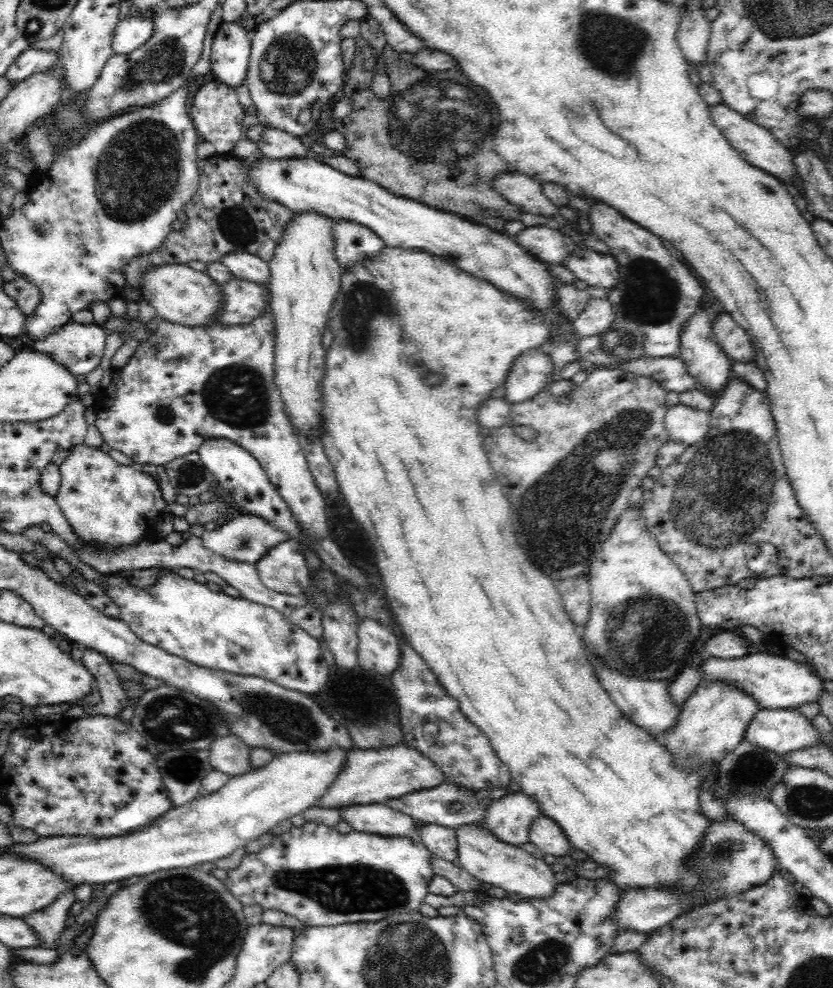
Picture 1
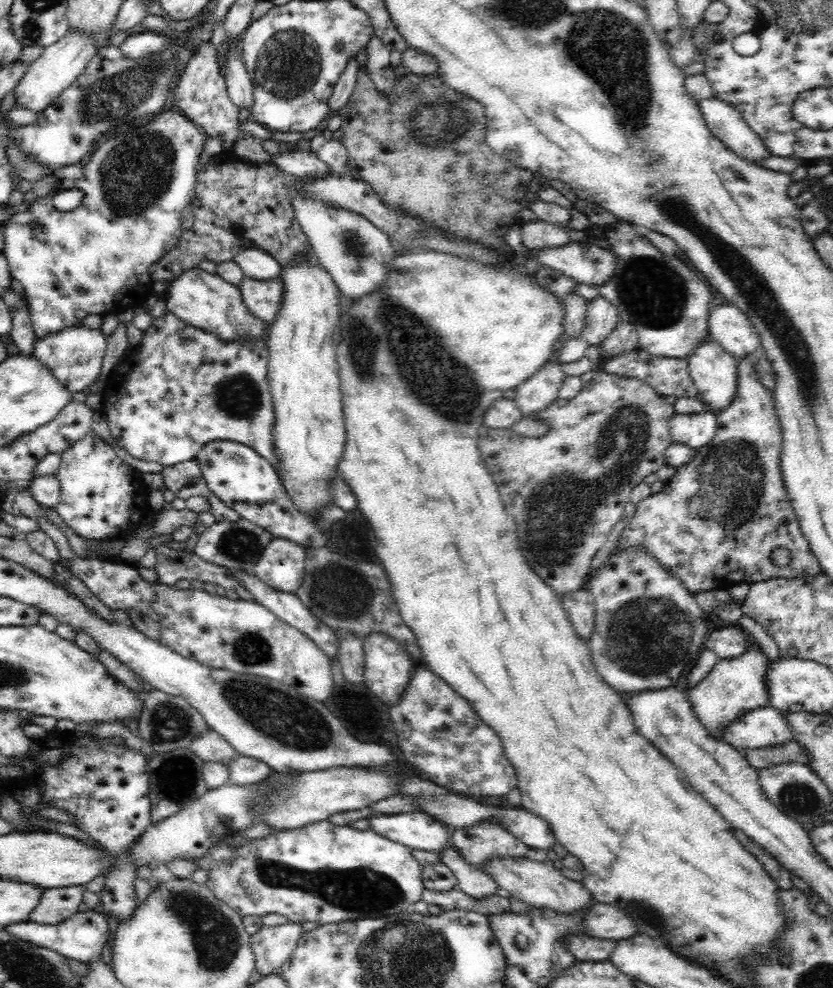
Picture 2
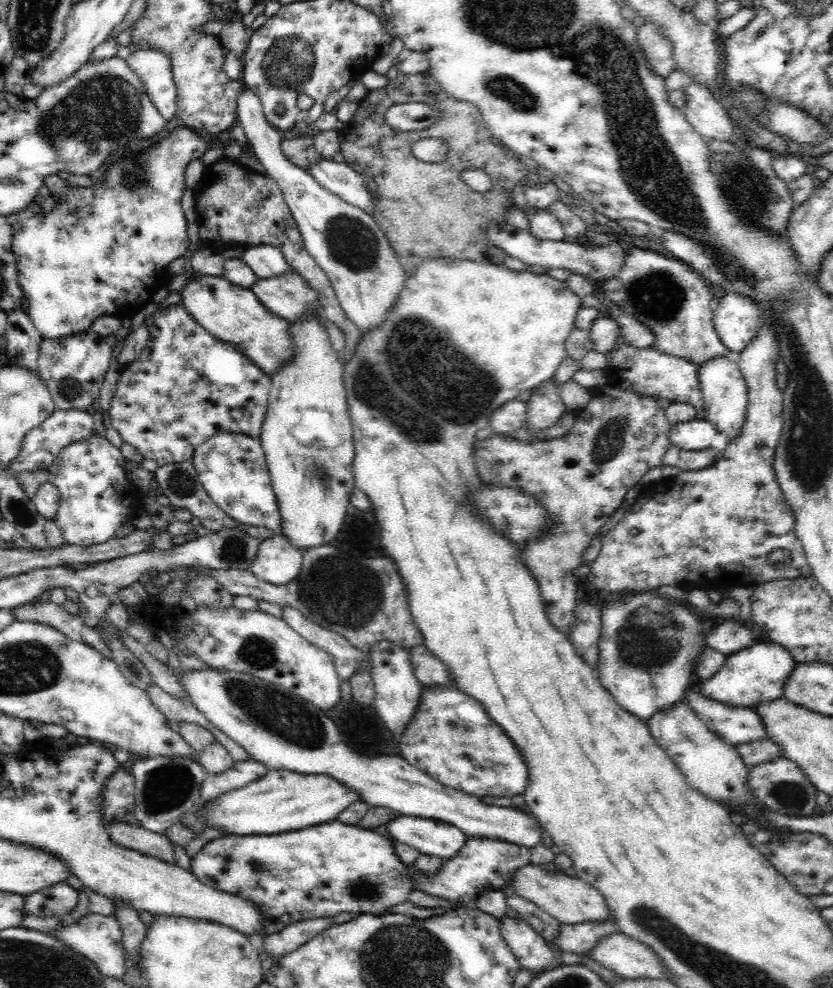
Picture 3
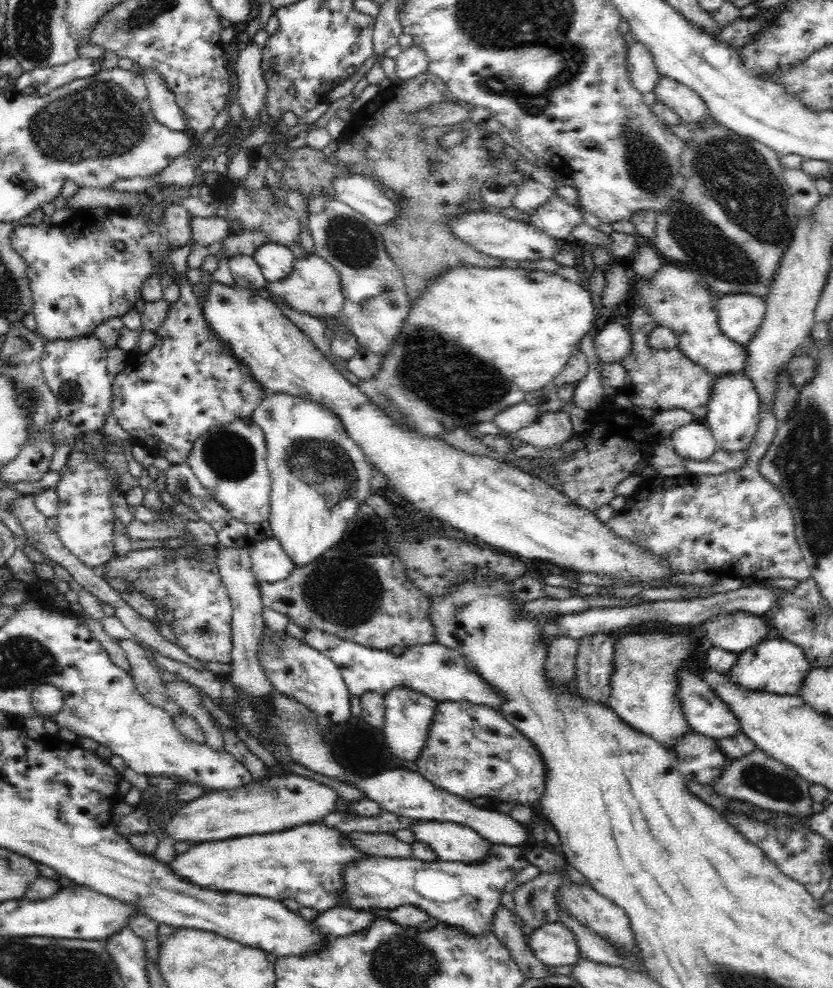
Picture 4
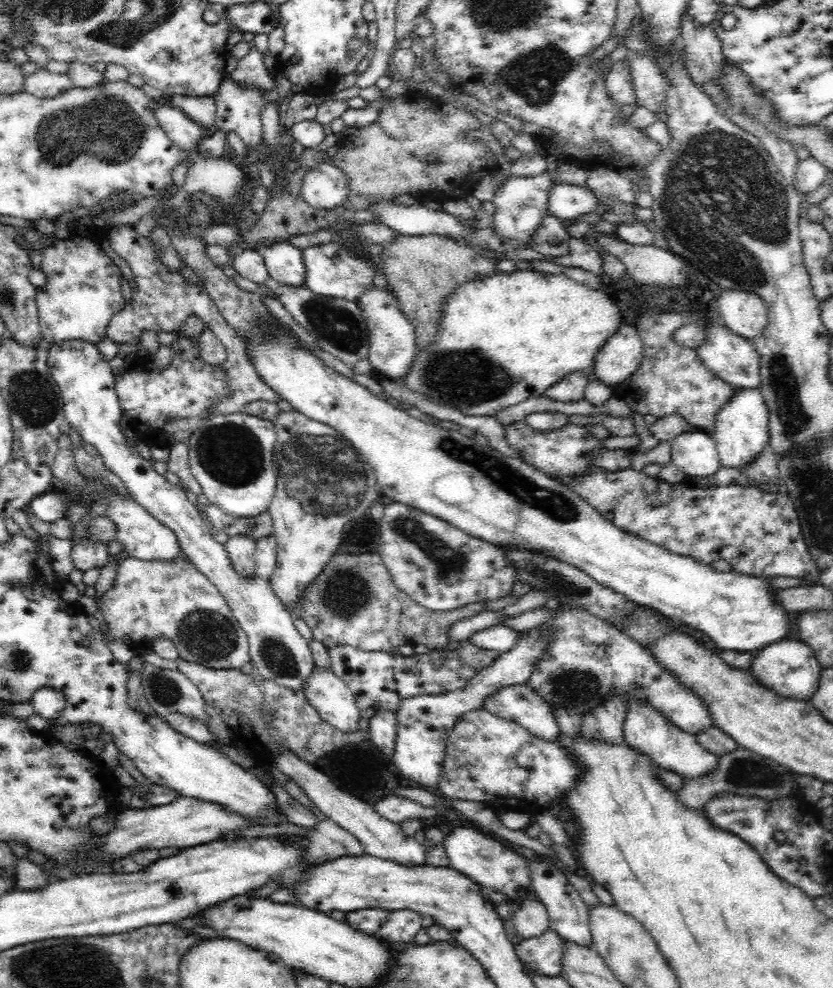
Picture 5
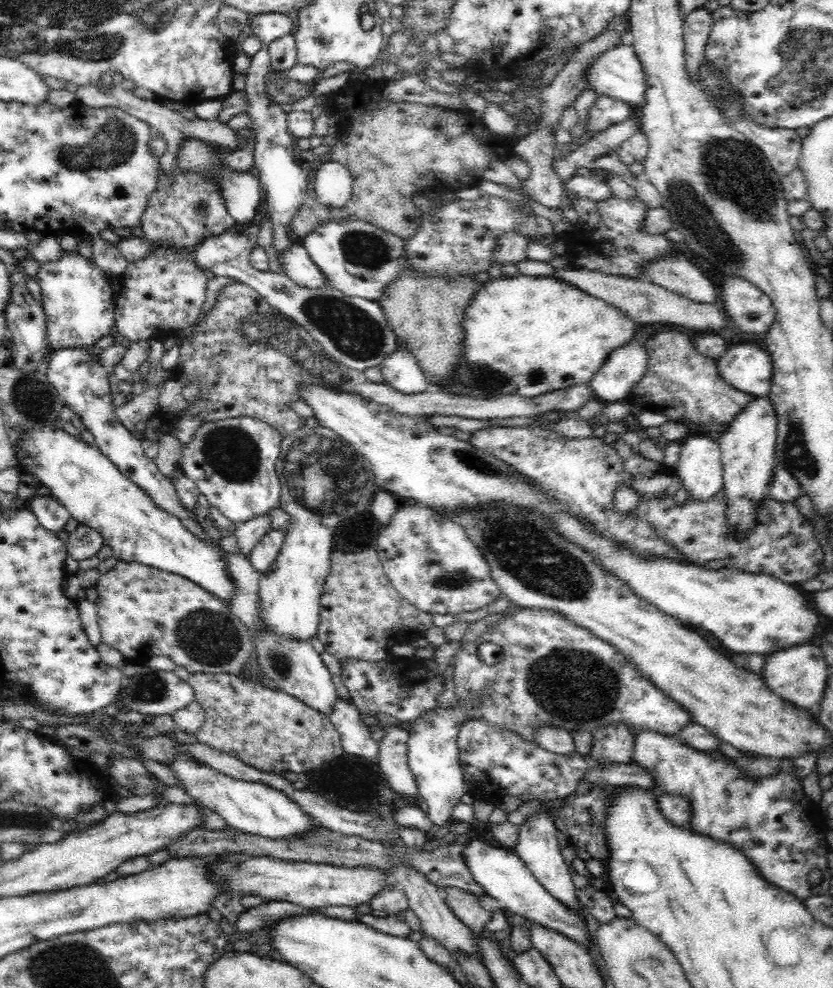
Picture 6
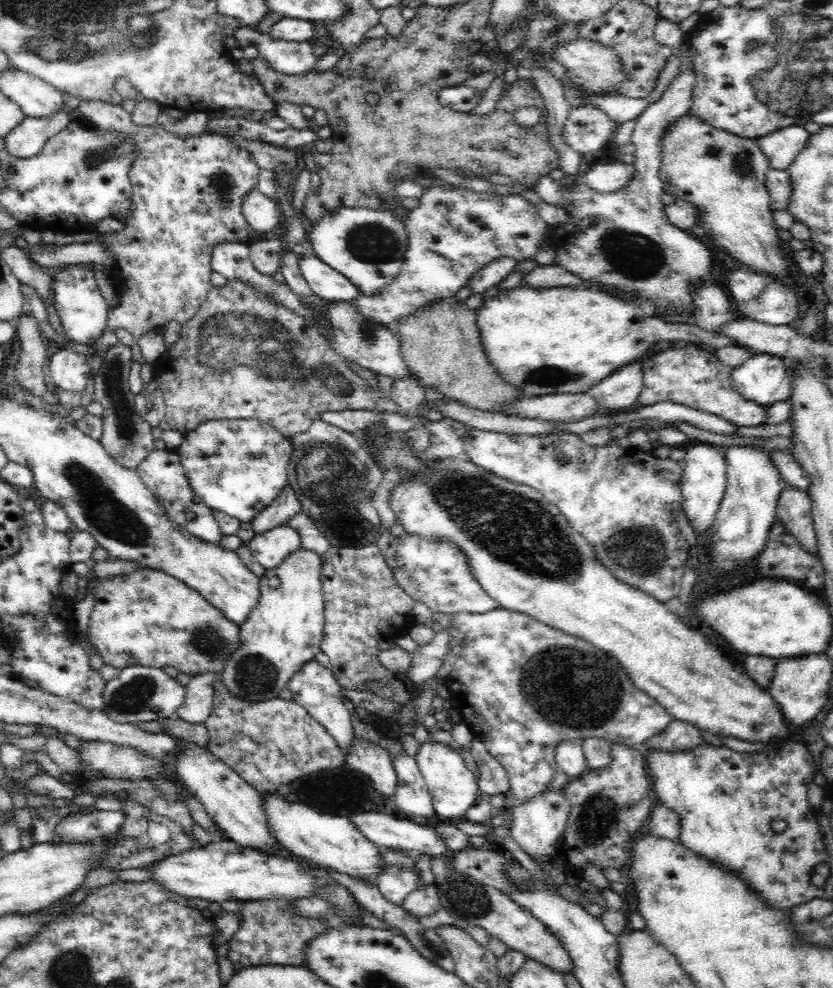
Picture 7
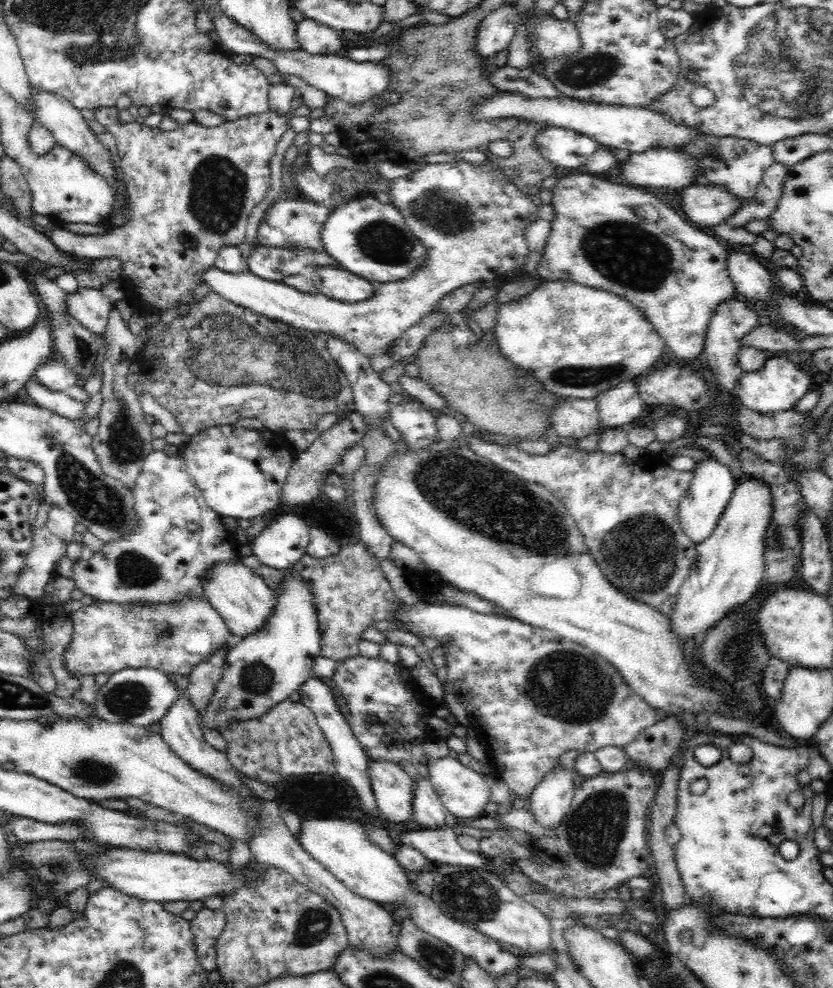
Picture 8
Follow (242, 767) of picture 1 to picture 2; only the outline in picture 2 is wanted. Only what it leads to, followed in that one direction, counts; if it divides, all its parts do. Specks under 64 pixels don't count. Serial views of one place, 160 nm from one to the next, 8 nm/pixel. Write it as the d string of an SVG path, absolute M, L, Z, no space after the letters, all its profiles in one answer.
M212 730L205 732L192 742L188 742L187 745L205 764L219 762L229 766L239 755L236 748L233 748L221 734Z

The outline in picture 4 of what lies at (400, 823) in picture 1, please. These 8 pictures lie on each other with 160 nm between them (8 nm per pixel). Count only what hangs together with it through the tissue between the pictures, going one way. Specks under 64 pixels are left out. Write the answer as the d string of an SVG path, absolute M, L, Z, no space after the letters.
M412 821L409 828L414 841L426 844L436 853L440 861L446 862L463 862L463 864L470 864L470 862L477 862L484 860L488 856L488 848L491 842L485 840L483 836L477 834L468 826L452 822L435 822L435 821Z

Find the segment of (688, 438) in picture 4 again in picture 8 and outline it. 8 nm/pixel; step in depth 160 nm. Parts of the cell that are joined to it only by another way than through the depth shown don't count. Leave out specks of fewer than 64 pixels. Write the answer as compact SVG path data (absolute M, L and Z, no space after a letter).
M706 454L705 458L694 462L692 480L688 490L679 502L679 521L683 531L690 537L693 543L704 542L716 528L716 522L723 514L732 490L735 490L736 478L728 469L728 465L720 463L713 455Z

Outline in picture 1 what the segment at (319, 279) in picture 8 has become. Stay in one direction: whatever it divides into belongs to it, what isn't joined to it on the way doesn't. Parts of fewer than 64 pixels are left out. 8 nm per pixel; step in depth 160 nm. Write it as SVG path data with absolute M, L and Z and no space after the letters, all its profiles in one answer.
M248 251L224 254L220 263L226 266L230 275L247 282L266 283L270 280L270 272L267 261Z

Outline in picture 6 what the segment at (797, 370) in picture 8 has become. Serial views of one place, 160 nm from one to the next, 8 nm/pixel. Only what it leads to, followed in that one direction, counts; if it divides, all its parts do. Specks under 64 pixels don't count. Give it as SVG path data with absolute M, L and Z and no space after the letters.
M752 341L744 344L727 345L724 355L715 359L716 369L724 382L734 388L749 394L752 397L767 397L770 390L770 378L772 374L771 358L758 343Z

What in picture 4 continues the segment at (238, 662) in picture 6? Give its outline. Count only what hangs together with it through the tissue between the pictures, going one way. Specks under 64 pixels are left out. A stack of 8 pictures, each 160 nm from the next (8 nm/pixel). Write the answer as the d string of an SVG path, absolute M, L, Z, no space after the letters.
M173 559L165 565L152 567L144 571L130 571L124 578L124 582L134 582L134 586L150 594L158 608L170 608L174 612L174 622L172 622L171 635L175 636L177 645L184 650L188 656L208 660L208 662L222 662L230 664L231 662L231 618L233 606L226 588L222 582L221 574L216 563L208 561L197 561L188 559Z

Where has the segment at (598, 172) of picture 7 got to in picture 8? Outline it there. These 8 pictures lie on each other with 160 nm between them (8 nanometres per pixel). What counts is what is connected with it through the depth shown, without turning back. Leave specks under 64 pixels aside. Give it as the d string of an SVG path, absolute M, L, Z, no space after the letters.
M648 149L642 153L632 153L622 162L620 170L616 172L619 182L616 187L636 189L638 187L670 188L678 193L696 178L696 163L688 153L680 153L673 149Z

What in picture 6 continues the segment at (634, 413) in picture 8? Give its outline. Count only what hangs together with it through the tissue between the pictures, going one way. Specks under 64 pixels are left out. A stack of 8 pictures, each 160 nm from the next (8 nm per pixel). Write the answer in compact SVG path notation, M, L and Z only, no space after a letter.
M636 341L624 344L604 360L589 386L604 404L622 401L646 370L647 349Z

